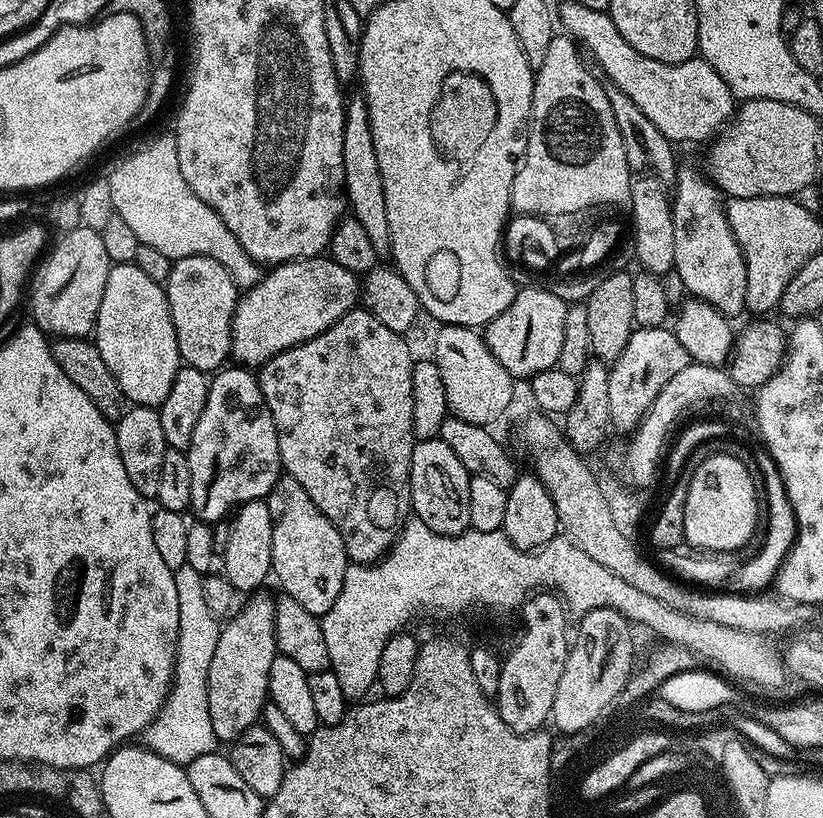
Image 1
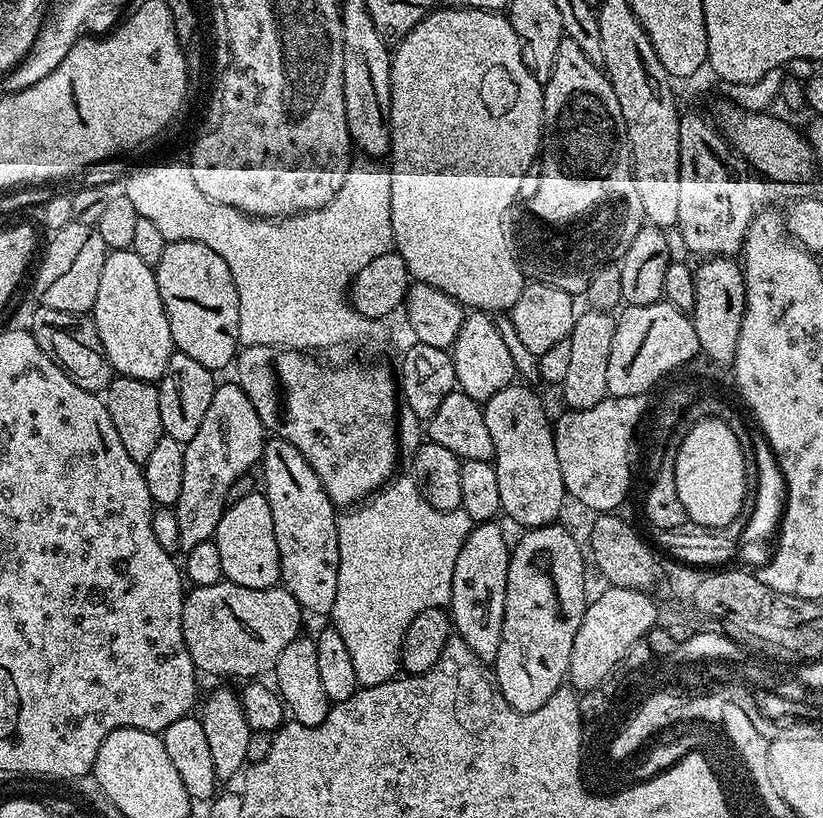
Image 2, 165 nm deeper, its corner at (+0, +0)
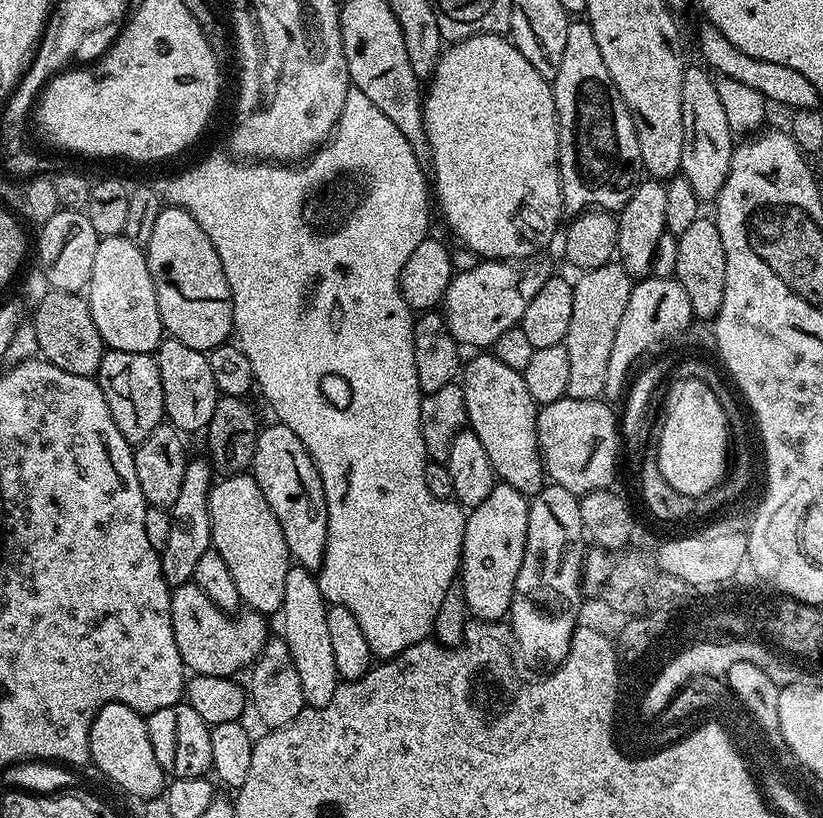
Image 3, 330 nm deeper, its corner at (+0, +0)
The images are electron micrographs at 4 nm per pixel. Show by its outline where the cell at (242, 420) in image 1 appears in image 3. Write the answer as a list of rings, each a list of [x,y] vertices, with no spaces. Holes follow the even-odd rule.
[[[204,458],[201,460],[189,459],[186,475],[182,477],[182,490],[178,493],[177,500],[168,512],[170,539],[167,540],[164,551],[160,553],[162,574],[171,589],[189,583],[196,575],[202,554],[206,554],[212,548],[208,490],[213,483],[214,469],[211,463]]]

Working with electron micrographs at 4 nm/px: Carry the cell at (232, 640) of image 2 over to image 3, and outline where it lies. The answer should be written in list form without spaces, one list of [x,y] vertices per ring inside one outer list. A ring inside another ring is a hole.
[[[195,582],[172,589],[170,622],[174,626],[174,642],[189,673],[235,677],[240,674],[236,672],[242,671],[244,667],[245,671],[255,664],[270,639],[268,624],[264,620],[267,619],[261,613],[251,610],[236,615],[222,611]]]

